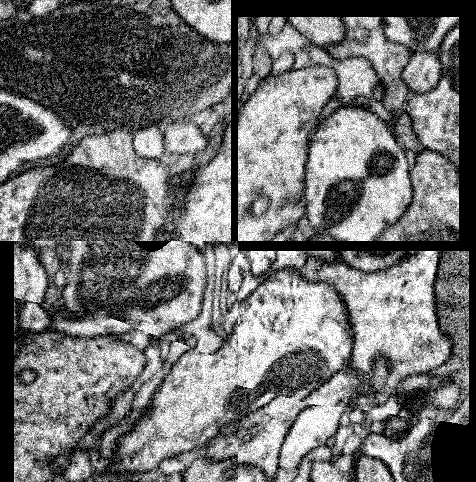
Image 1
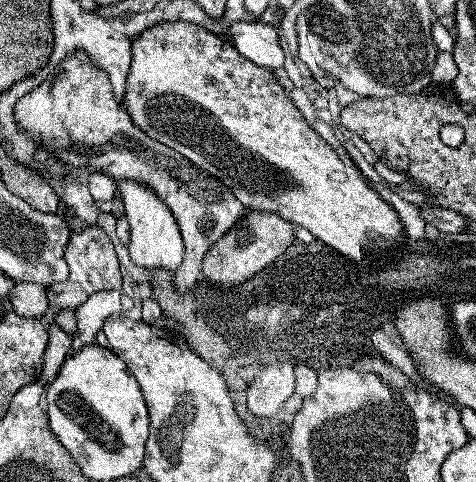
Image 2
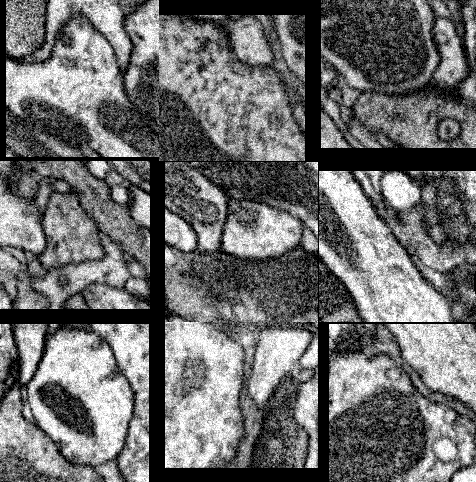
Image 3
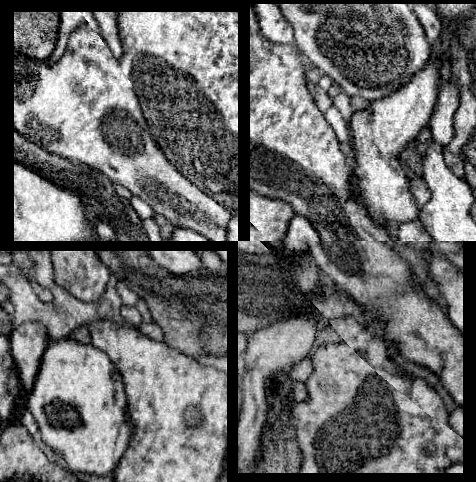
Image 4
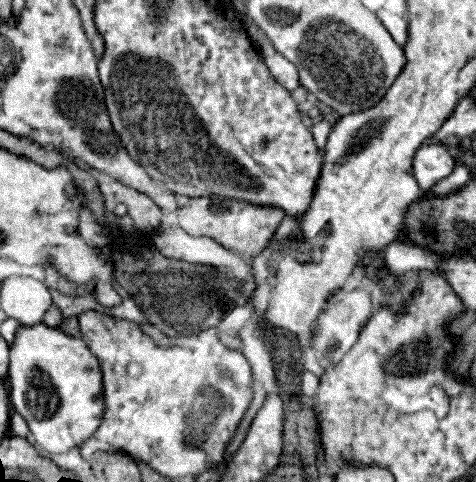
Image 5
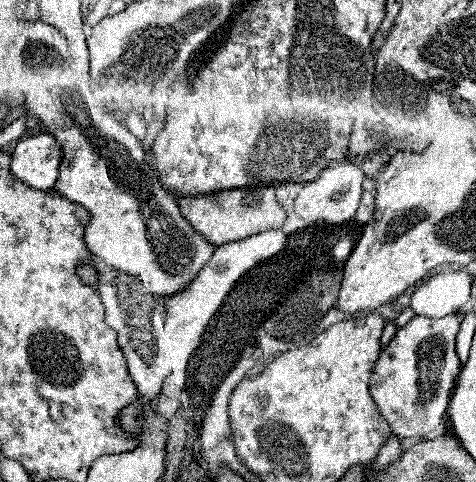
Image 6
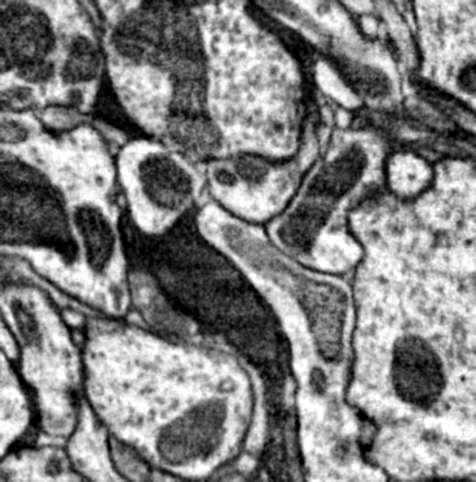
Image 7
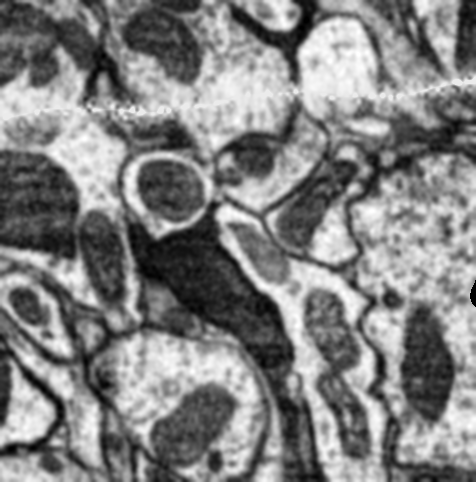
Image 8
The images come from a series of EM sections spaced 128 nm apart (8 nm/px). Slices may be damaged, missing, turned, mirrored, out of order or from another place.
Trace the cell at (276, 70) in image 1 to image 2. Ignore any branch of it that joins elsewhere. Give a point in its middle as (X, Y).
(150, 311)

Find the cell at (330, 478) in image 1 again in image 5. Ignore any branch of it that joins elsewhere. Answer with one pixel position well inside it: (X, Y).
(177, 244)

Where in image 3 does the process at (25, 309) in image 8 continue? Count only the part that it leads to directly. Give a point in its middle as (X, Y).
(78, 397)

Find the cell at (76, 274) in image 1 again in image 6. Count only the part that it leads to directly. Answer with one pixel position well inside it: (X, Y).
(129, 58)

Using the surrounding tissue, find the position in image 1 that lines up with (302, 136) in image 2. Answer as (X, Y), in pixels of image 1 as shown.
(187, 363)

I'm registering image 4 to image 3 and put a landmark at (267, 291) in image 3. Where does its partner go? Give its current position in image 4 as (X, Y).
(258, 292)

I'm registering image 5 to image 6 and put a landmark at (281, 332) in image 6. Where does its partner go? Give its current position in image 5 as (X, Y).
(181, 327)

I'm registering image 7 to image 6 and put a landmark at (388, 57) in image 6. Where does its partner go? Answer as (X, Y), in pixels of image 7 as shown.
(85, 44)

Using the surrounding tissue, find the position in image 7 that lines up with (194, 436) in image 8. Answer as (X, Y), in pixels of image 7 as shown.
(192, 436)

